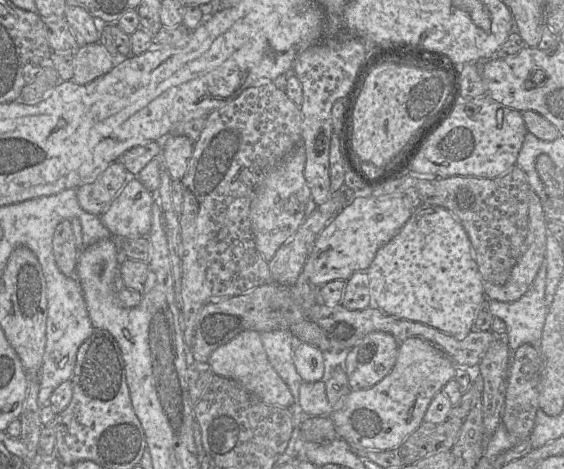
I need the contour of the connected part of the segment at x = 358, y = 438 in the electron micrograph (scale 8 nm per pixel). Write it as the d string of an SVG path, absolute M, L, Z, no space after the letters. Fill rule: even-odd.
M416 336L409 337L402 343L399 343L398 356L397 356L396 363L393 369L385 378L383 378L380 382L378 382L377 384L375 384L374 386L370 388L360 389L360 390L351 390L350 393L345 398L343 407L331 413L330 417L333 420L338 437L345 440L351 448L390 450L399 446L410 434L412 434L415 430L417 430L420 427L420 425L423 423L424 415L426 413L426 410L431 400L439 391L443 390L445 384L449 380L455 378L456 369L457 369L456 364L439 347L435 346L434 344L430 343L429 341L421 337L416 337Z

